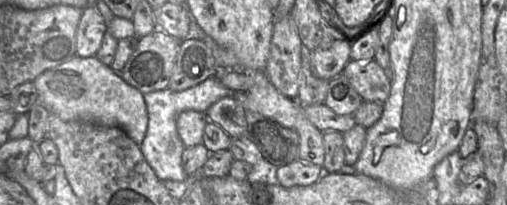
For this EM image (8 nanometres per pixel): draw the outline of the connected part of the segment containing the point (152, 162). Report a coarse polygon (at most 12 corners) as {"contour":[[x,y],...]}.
{"contour":[[217,74],[183,91],[143,94],[139,146],[161,181],[189,177],[177,116],[232,97]]}

